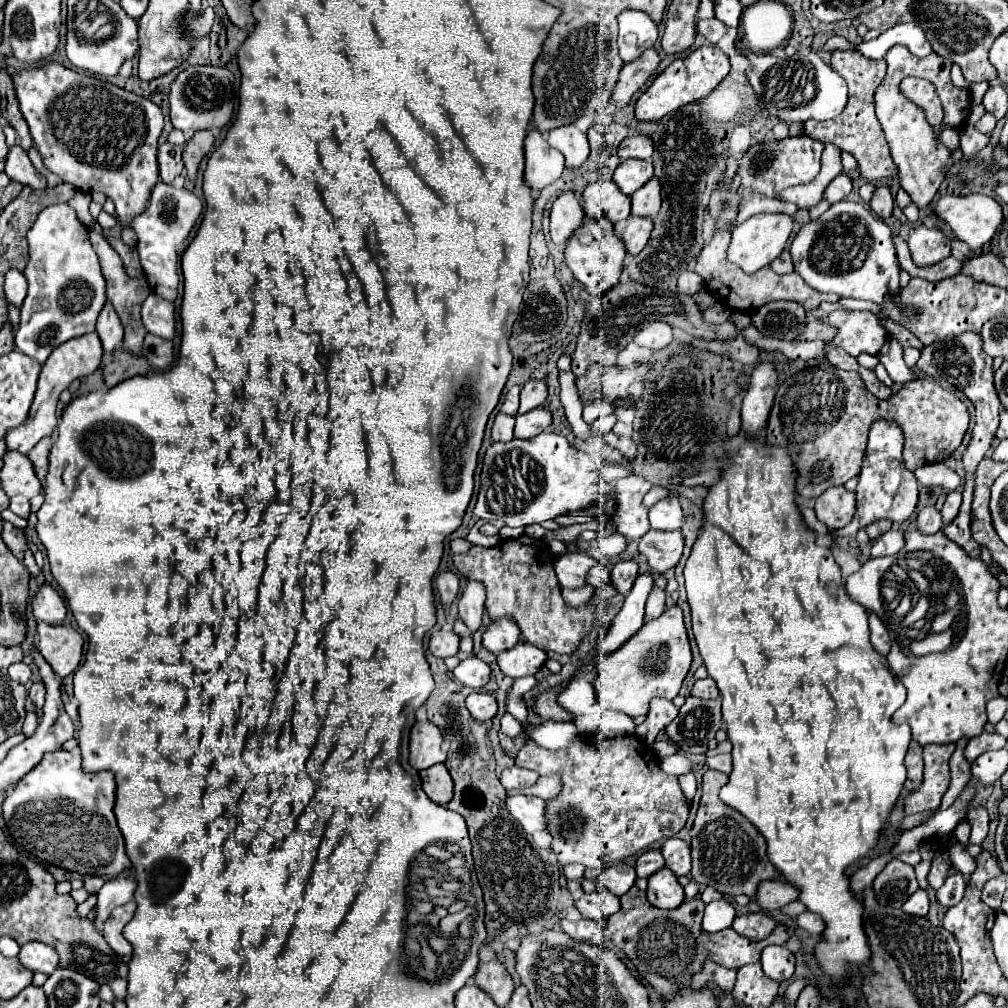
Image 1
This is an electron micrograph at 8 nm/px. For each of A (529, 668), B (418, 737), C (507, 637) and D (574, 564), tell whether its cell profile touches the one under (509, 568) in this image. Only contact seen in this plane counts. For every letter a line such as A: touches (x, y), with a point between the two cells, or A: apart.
A: touches (534, 645)
B: apart
C: touches (513, 619)
D: touches (555, 573)

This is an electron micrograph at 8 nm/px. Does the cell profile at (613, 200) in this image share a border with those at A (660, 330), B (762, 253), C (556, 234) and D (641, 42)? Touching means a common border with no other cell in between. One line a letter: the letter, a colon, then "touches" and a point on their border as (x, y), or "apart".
A: apart
B: apart
C: touches (582, 207)
D: apart

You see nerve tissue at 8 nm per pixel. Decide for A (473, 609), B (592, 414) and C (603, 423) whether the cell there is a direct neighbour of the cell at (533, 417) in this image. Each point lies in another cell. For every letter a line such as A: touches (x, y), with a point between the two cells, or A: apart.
A: apart
B: apart
C: apart

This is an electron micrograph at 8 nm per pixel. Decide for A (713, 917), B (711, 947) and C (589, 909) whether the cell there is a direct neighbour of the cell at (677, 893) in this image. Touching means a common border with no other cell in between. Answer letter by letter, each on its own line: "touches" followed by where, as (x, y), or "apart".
A: apart
B: touches (660, 907)
C: apart

